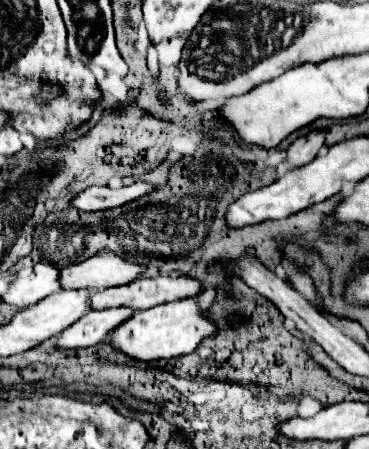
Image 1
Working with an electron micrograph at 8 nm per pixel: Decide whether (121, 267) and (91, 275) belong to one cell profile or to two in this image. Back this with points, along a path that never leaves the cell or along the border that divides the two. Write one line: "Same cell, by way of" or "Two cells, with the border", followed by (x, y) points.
Same cell, by way of (106, 272)

